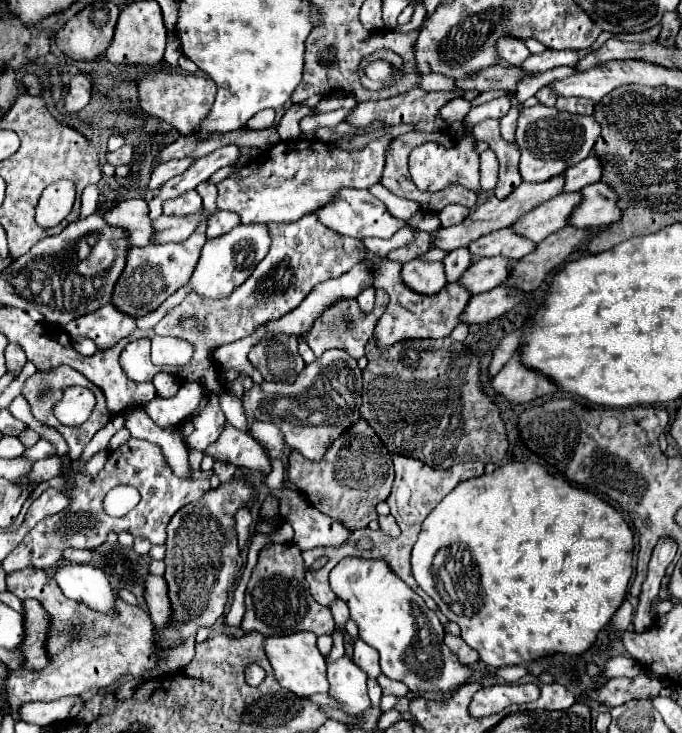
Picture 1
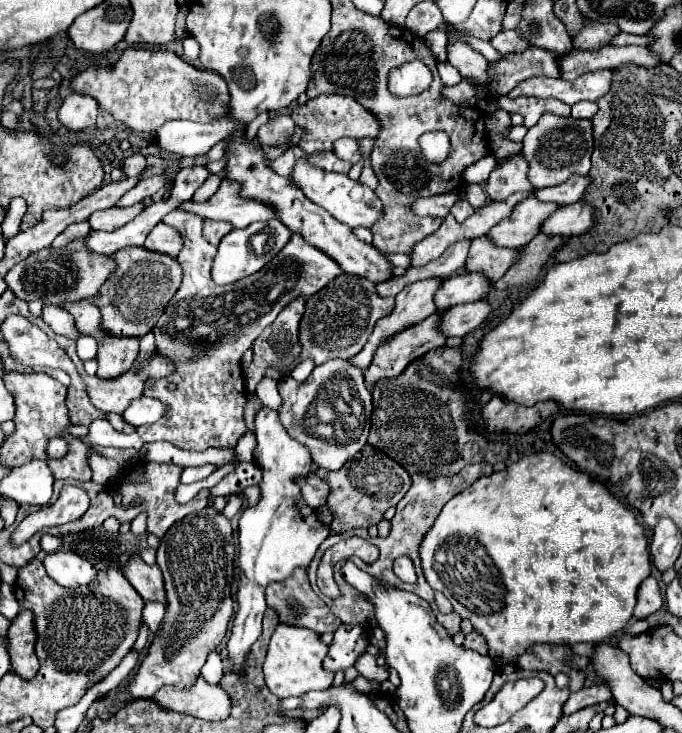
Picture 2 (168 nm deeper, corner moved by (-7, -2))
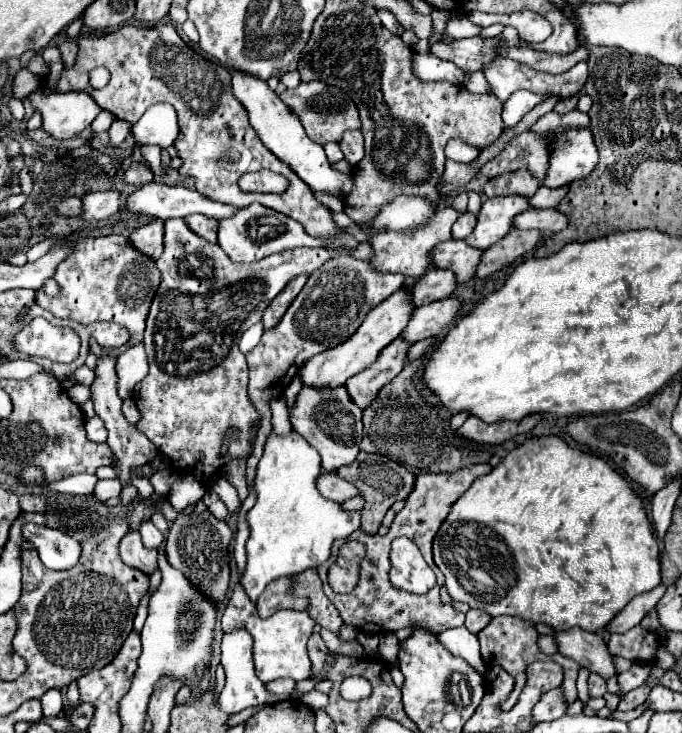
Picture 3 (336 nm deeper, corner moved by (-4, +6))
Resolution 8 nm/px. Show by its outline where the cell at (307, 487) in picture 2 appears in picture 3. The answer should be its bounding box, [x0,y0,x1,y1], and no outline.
[317,473,359,503]

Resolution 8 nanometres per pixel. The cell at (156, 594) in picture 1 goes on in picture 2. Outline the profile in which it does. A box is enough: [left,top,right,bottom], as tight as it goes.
[124,555,166,605]

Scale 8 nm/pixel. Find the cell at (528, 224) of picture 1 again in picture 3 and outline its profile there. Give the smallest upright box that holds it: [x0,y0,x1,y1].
[465,197,529,249]

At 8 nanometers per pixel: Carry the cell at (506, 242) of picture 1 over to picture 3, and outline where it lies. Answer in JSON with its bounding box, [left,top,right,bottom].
[429,239,483,283]

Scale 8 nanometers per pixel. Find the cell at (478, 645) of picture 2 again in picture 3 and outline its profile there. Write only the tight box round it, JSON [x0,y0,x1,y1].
[465,609,491,633]

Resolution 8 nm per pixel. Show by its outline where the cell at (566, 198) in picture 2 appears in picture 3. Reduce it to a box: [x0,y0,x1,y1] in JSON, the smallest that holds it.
[529,185,567,209]

